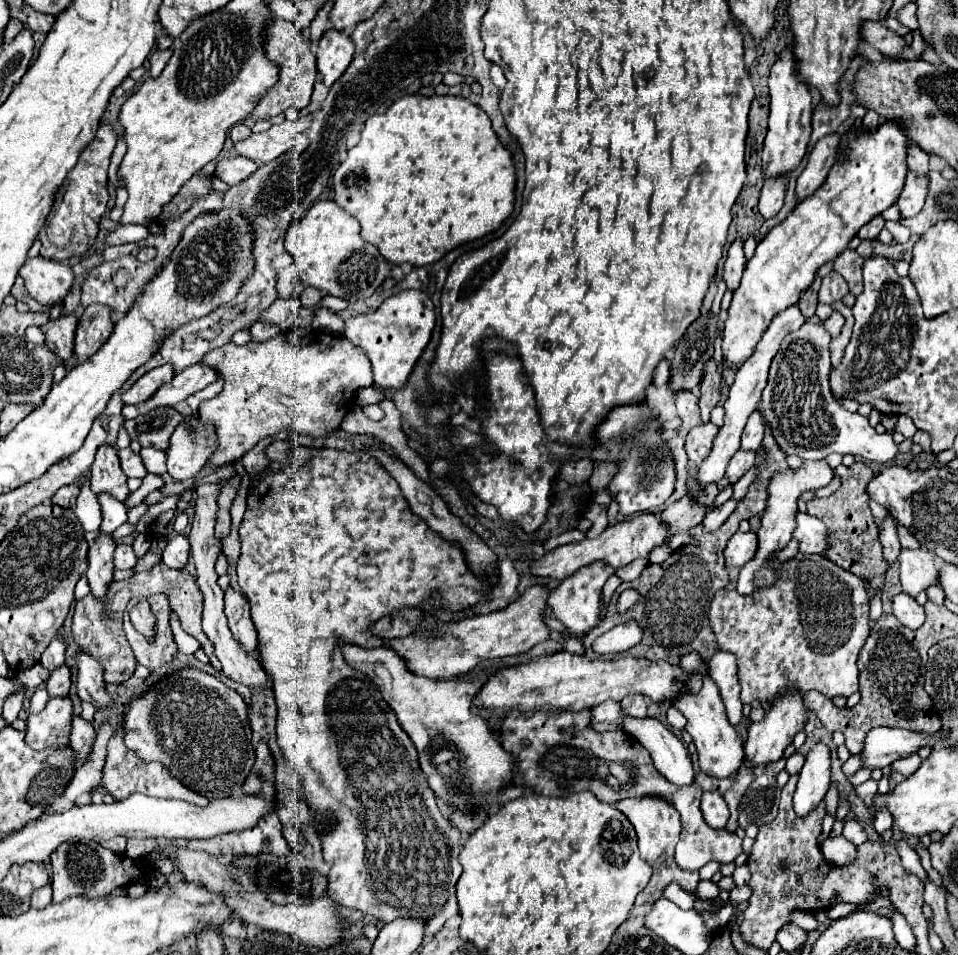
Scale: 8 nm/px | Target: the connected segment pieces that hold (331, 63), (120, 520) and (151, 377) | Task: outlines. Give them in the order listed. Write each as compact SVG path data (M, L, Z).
M326 30L316 48L318 72L322 74L322 82L326 84L326 88L330 88L330 84L334 84L334 80L338 80L342 72L346 72L352 56L354 42L338 30Z
M100 494L98 500L102 504L102 514L104 514L104 522L100 526L100 532L102 534L114 534L114 530L126 522L126 512L128 510L124 508L122 502L116 502L108 494Z
M164 364L164 366L158 366L150 372L146 372L132 388L128 388L122 394L122 402L124 404L140 404L140 402L148 400L162 384L170 382L172 376L174 376L172 364Z

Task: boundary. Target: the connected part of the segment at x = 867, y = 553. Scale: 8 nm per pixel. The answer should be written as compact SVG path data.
M860 460L854 462L850 468L838 466L836 474L842 478L842 486L828 498L814 498L806 504L808 514L820 518L824 524L828 524L830 532L830 548L826 550L826 558L830 558L840 568L860 576L862 580L870 580L878 574L884 574L888 570L886 560L882 556L882 544L878 540L878 528L872 520L870 506L868 506L868 494L866 484L872 480L874 472Z

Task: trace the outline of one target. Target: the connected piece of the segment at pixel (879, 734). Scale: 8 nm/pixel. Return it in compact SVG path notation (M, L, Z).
M878 726L868 732L862 758L866 766L884 768L898 758L908 758L910 754L916 754L924 746L934 748L938 744L942 744L942 732L922 736L922 732L906 732Z

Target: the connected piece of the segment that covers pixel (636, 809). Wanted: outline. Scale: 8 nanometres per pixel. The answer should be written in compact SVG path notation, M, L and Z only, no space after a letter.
M640 796L640 798L620 800L616 804L616 808L632 822L632 826L636 830L636 836L640 840L640 854L654 870L648 886L638 894L636 904L646 904L646 902L654 904L662 896L662 890L670 882L678 882L682 886L682 890L696 894L696 886L700 882L698 872L680 870L674 862L674 848L676 848L676 842L678 842L678 836L680 836L680 814L674 808L674 804L668 804L668 800L658 798L658 796Z

